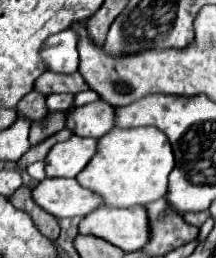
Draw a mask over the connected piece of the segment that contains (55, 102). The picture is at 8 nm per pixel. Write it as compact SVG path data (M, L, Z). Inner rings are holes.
M48 95L46 105L48 105L48 111L64 111L66 109L66 95Z

